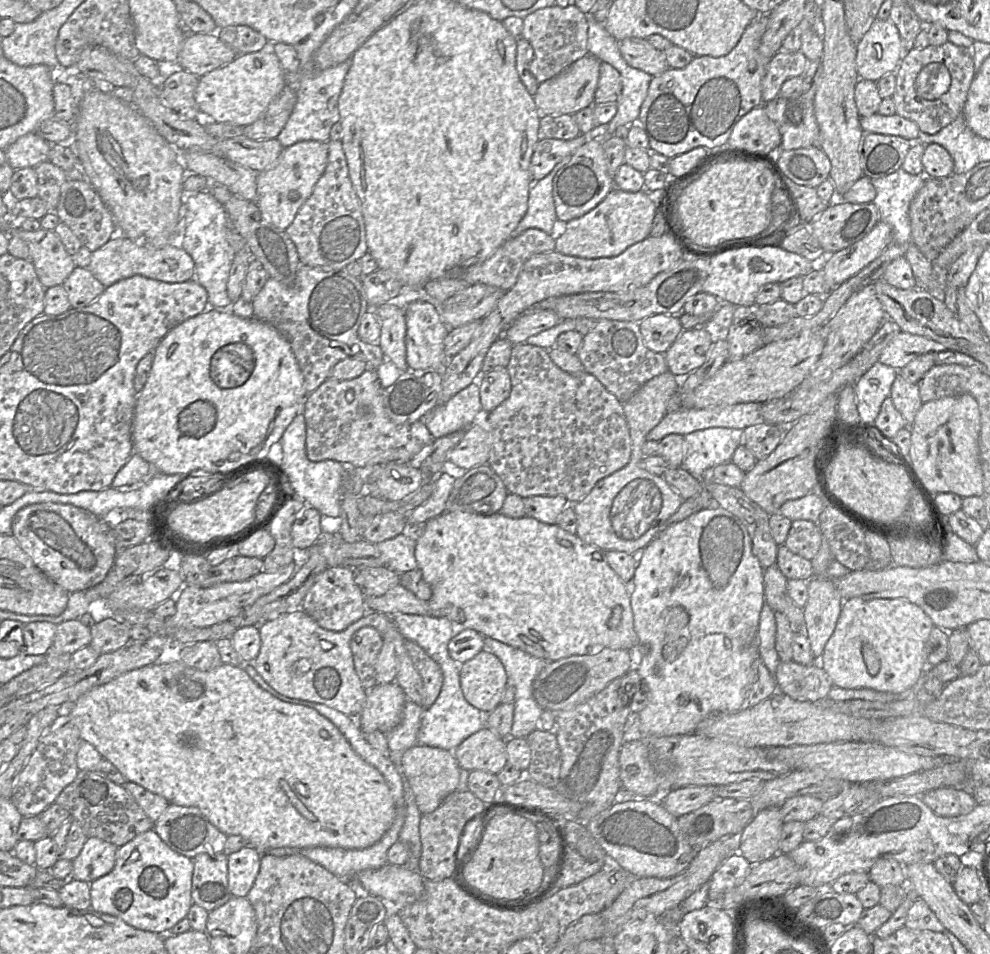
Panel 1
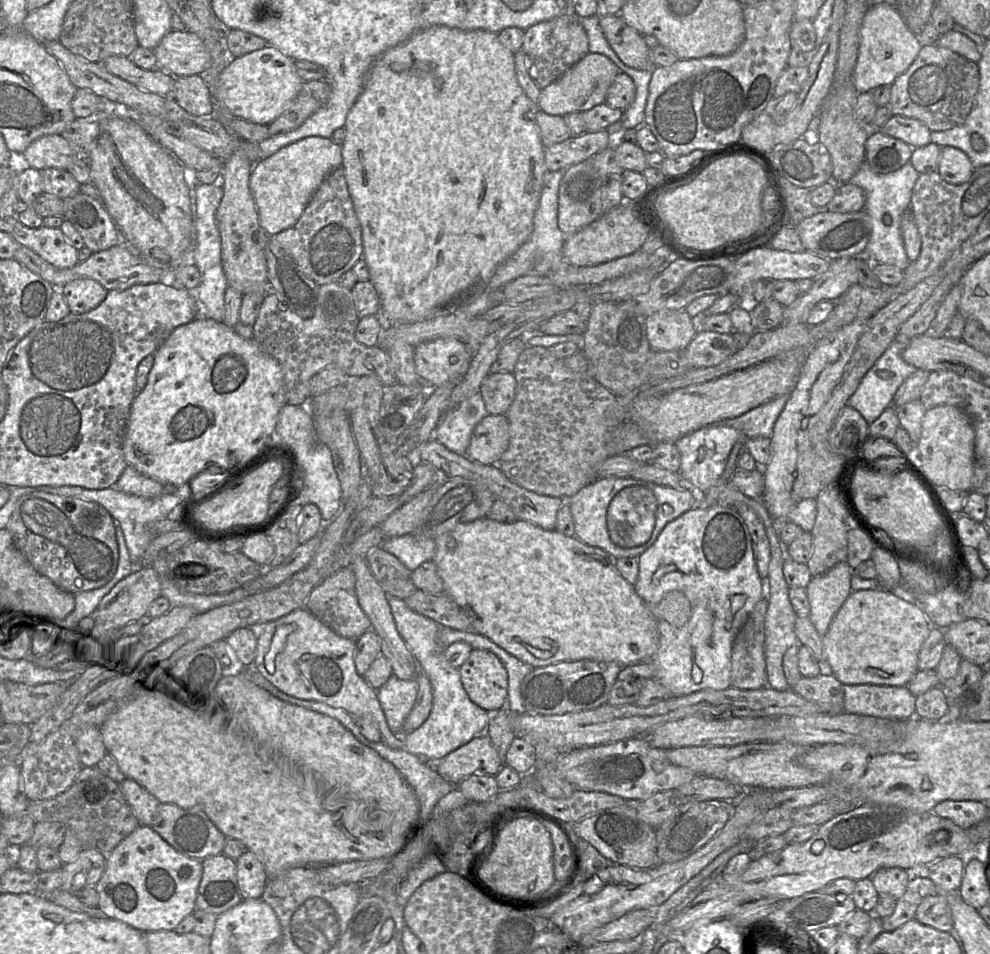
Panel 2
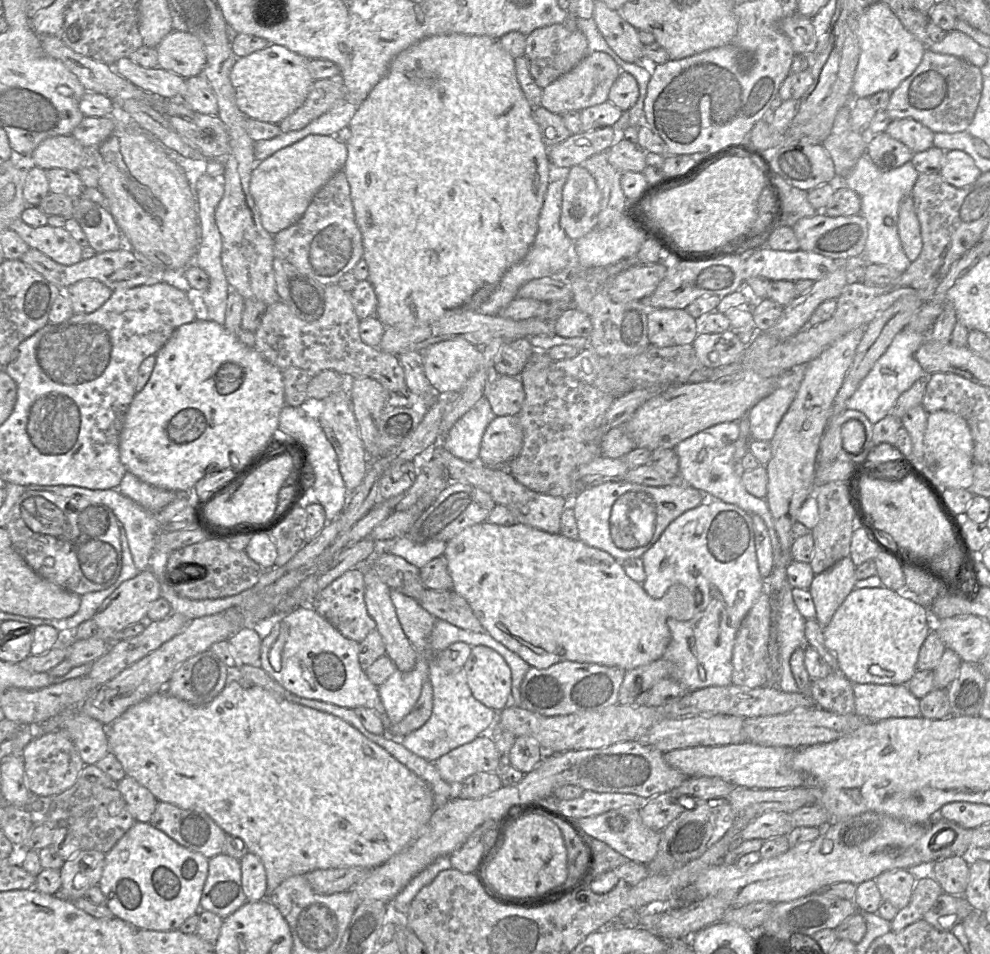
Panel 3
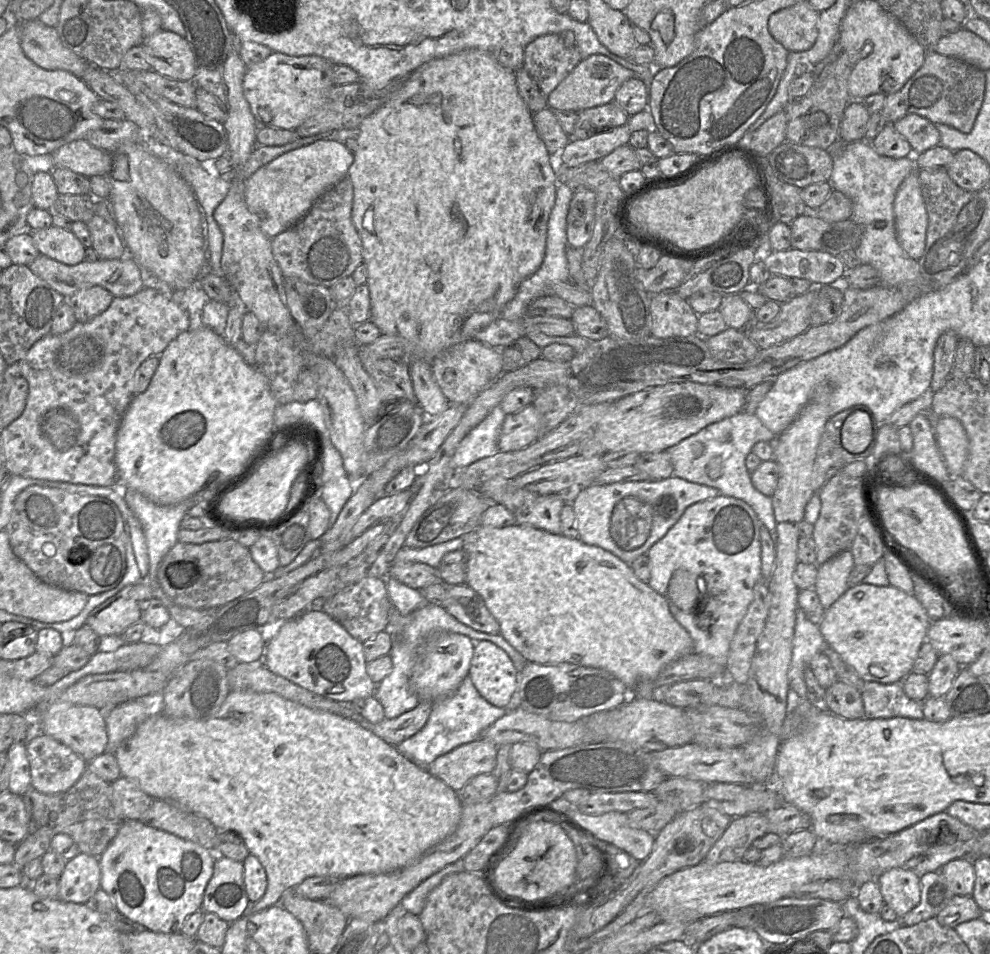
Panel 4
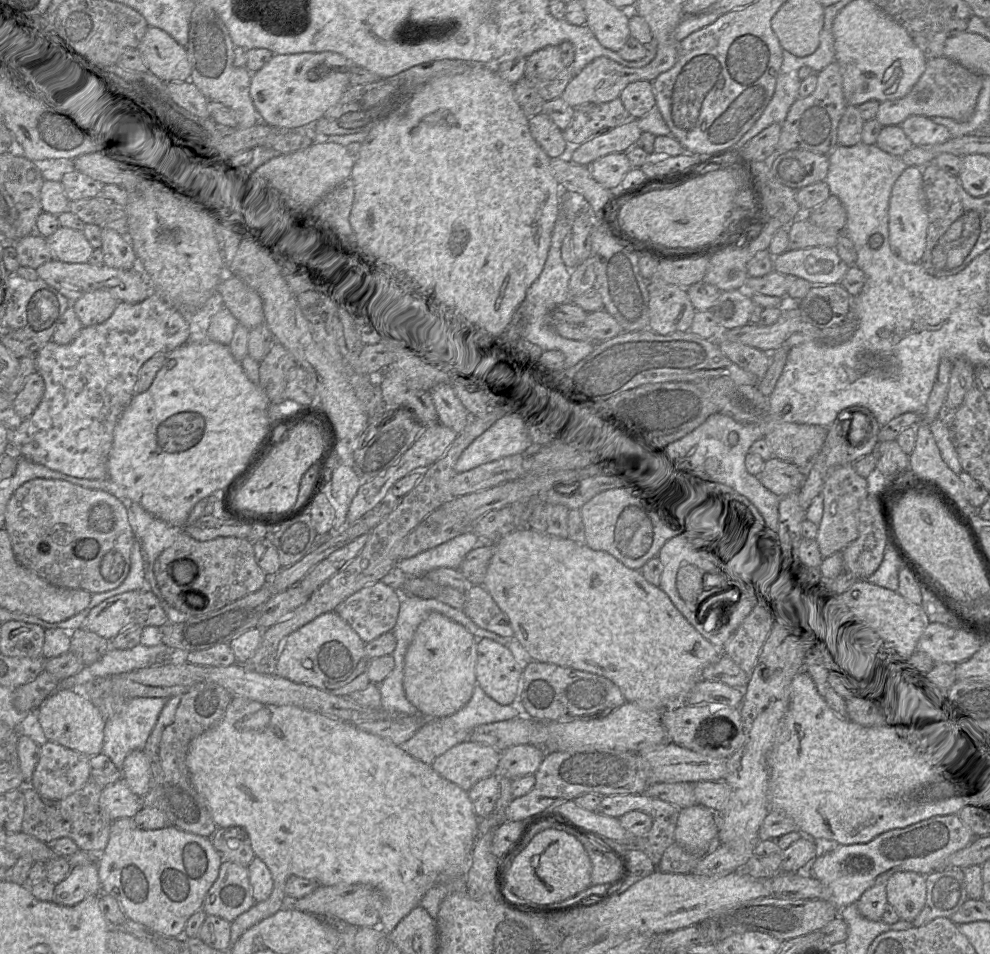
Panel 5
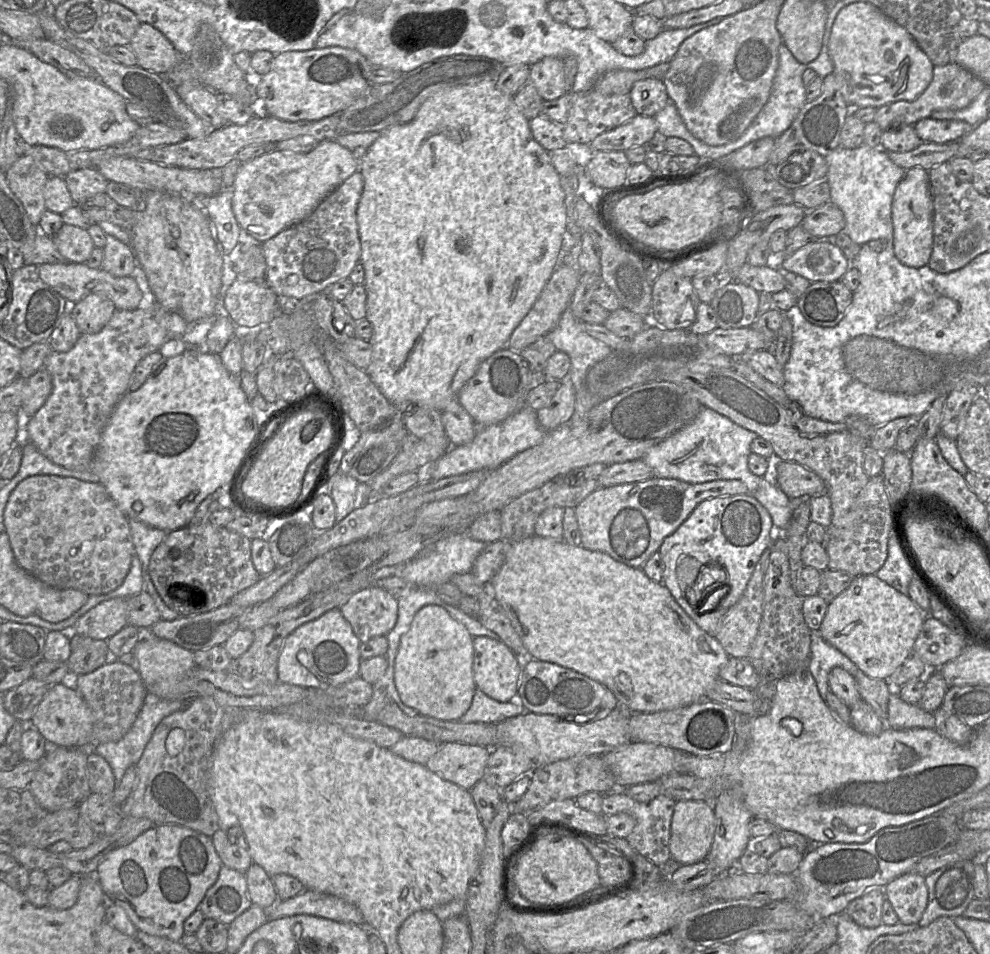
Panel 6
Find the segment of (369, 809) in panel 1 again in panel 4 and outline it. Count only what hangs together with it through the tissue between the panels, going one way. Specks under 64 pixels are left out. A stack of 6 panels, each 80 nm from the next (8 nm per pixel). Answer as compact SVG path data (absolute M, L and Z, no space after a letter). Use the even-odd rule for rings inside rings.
M231 690L219 711L204 720L171 718L162 712L151 714L138 725L134 734L117 748L114 755L121 776L134 781L153 799L165 800L175 804L180 810L199 814L207 818L217 830L233 831L243 839L249 853L257 857L267 875L265 894L257 902L250 903L246 914L278 905L286 890L294 888L308 877L330 876L346 879L362 874L389 873L403 868L450 836L456 830L462 813L463 802L459 793L433 776L427 768L406 758L396 746L364 729L352 719L305 707L275 693Z

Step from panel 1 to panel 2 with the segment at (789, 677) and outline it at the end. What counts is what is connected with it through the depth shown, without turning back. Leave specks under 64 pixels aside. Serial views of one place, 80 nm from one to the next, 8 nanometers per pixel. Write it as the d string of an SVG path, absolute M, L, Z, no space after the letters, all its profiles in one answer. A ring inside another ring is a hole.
M820 660L820 673L816 676L802 676L789 689L801 697L818 703L824 710L821 714L844 712L844 692L842 683L832 674L825 660Z

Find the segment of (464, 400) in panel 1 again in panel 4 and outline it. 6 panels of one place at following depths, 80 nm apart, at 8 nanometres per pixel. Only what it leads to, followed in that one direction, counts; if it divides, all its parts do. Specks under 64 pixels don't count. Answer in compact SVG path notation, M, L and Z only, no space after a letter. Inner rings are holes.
M496 406L460 442L452 458L452 467L459 469L499 453L498 440L506 414Z

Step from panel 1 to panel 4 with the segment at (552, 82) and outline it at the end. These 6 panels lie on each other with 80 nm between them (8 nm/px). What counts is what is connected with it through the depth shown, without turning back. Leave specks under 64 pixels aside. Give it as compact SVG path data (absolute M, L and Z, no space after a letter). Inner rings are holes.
M594 54L582 59L573 71L547 96L547 105L552 110L580 112L604 105L614 100L617 89L636 74L607 56Z

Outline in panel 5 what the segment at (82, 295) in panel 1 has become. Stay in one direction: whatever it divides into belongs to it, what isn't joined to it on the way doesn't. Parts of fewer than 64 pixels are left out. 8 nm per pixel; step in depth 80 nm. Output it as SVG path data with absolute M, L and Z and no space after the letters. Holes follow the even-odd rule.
M106 290L85 293L73 302L73 309L84 327L106 321L114 312L119 300Z

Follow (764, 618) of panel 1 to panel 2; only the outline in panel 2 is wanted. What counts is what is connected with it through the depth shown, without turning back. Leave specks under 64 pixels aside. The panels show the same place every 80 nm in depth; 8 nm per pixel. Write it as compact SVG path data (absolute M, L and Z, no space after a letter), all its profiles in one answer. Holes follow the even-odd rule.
M765 528L770 543L771 559L768 567L768 576L766 578L766 598L768 601L767 612L765 615L765 662L767 685L773 689L784 691L789 689L783 670L783 657L785 652L797 641L795 634L795 621L797 614L789 599L789 585L783 574L783 562L786 557L786 548L778 538L774 528Z

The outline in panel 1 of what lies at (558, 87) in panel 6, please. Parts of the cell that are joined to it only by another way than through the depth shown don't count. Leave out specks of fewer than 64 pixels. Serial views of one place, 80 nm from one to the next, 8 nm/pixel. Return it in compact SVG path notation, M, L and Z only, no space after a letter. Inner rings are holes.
M569 4L566 7L553 5L536 10L535 12L527 15L523 19L523 29L520 37L527 40L534 50L532 74L537 82L542 83L557 76L563 70L568 68L573 62L587 55L587 33L588 16L585 13L581 12L581 10L579 10L579 8L577 8L573 4Z

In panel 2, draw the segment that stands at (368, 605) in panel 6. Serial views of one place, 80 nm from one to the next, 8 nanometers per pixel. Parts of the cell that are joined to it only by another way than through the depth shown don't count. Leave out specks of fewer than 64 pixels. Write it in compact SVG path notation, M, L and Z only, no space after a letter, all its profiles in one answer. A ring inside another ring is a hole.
M342 567L327 577L309 594L304 608L338 635L354 640L371 629L371 622L362 610L355 591L355 575L349 567Z

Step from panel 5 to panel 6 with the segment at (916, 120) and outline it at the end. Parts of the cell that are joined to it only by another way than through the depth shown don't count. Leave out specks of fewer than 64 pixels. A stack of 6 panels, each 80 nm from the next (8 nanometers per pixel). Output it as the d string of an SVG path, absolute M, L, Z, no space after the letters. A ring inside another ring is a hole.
M924 118L913 125L916 134L923 143L937 144L955 142L972 131L973 127L958 120L935 120Z

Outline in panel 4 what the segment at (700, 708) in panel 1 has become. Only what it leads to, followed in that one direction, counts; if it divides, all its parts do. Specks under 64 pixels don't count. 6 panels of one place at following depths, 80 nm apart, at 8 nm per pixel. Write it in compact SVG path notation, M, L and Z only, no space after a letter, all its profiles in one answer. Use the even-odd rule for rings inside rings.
M719 495L715 498L708 499L705 501L698 502L694 505L689 506L668 532L657 541L646 553L650 561L651 576L647 584L658 594L667 598L669 602L669 610L674 619L688 632L691 639L693 640L693 653L705 655L711 657L714 661L726 665L727 656L729 652L730 642L736 632L738 625L742 618L747 612L750 603L754 598L754 586L757 582L762 580L761 573L761 546L760 546L760 527L761 522L759 521L754 510L744 501ZM697 577L702 577L706 583L706 602L699 605L699 592L696 584Z

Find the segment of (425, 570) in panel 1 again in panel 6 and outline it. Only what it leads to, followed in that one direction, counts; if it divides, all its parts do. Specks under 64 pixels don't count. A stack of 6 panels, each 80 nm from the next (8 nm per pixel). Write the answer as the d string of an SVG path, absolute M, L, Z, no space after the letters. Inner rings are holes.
M533 535L518 542L510 542L503 565L489 582L489 591L511 620L513 628L521 637L529 658L555 663L603 684L615 695L619 707L630 713L655 713L674 710L705 700L707 691L720 680L720 668L730 658L719 641L699 628L683 611L670 591L662 583L649 579L641 568L630 567L604 552L591 551L583 546L573 546L564 540Z

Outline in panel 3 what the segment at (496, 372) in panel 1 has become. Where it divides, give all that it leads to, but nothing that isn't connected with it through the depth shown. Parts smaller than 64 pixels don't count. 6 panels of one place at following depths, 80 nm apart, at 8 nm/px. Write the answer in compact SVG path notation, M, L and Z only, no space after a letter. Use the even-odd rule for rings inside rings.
M494 374L487 381L483 395L496 416L517 415L525 399L519 376L509 375Z

